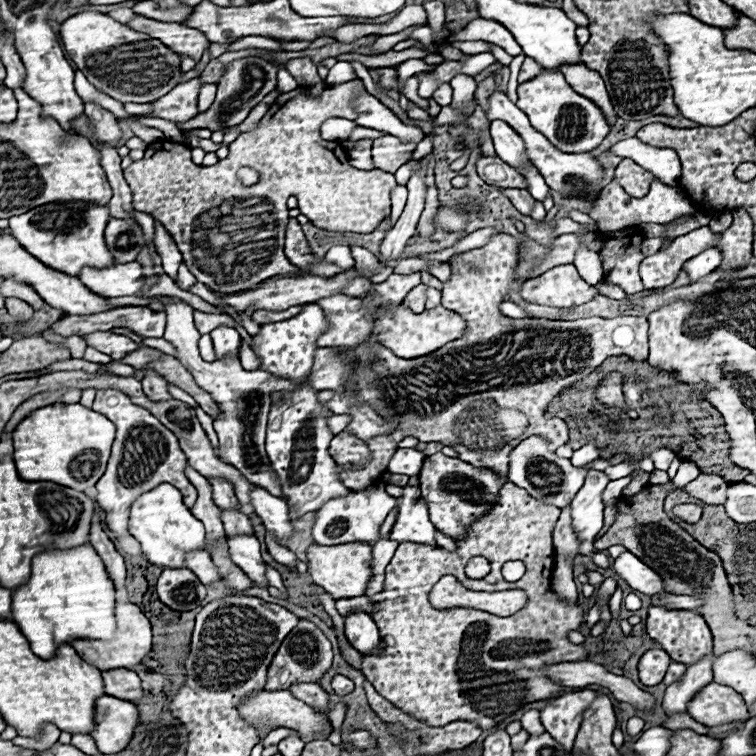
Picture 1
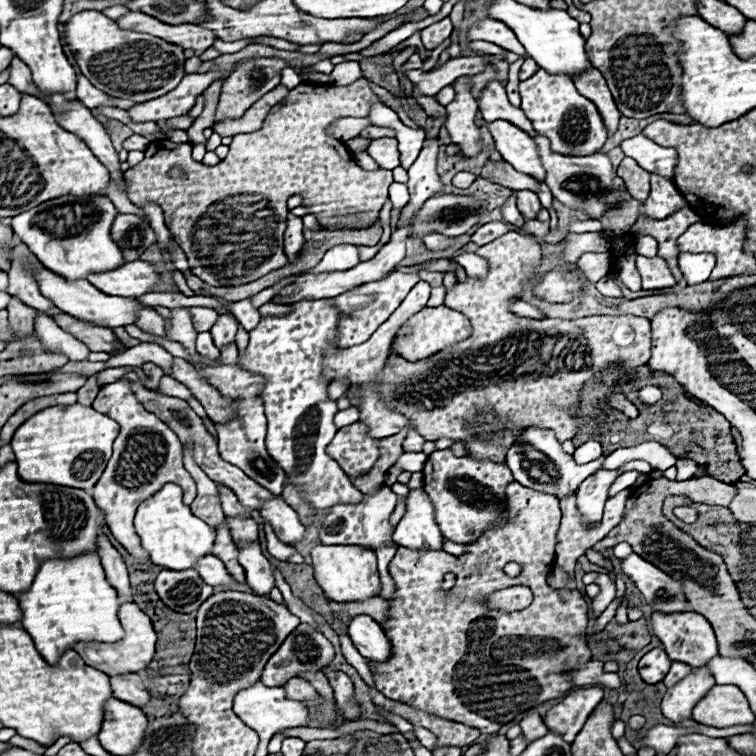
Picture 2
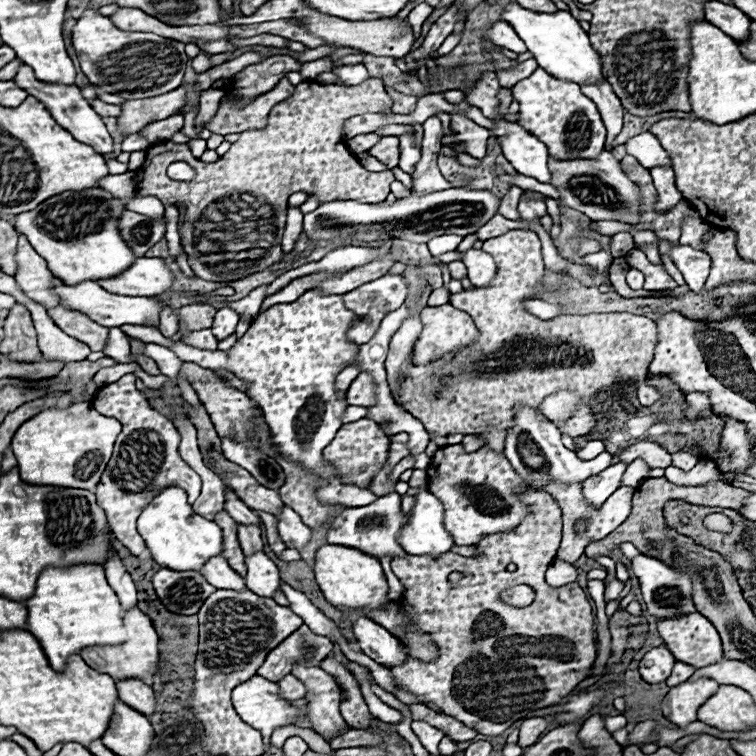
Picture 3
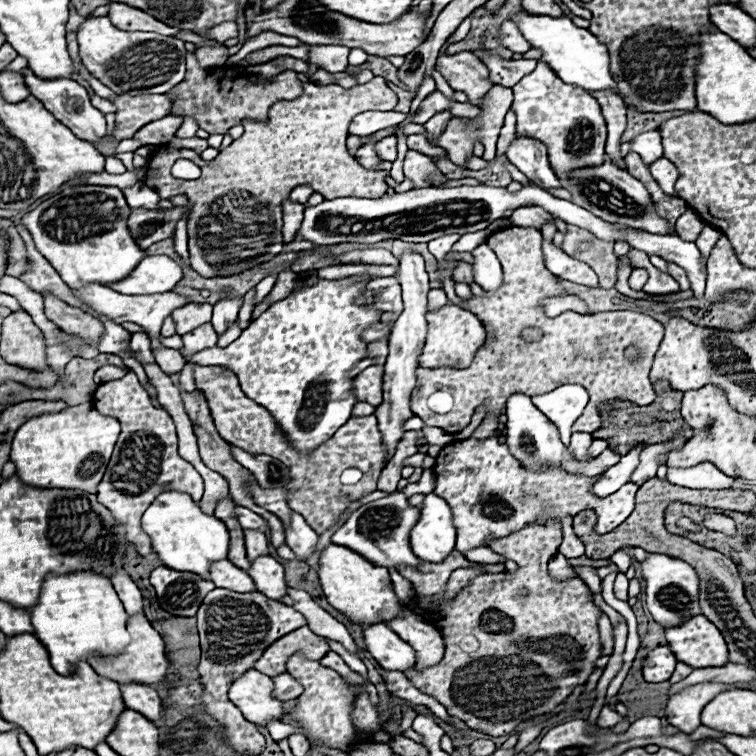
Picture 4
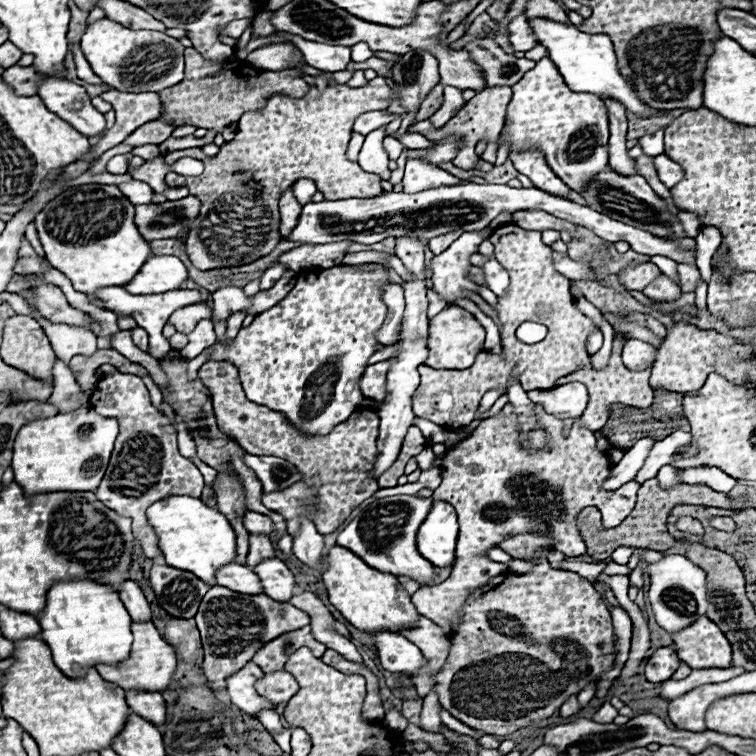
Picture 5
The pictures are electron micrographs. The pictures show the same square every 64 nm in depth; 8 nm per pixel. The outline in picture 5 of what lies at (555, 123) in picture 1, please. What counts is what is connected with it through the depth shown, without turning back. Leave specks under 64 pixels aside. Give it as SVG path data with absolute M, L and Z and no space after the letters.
M550 58L538 60L512 90L514 96L506 114L508 132L500 136L500 142L510 140L510 150L524 150L528 146L542 148L554 174L568 188L580 192L602 166L608 166L608 116L604 102L594 94L572 92Z

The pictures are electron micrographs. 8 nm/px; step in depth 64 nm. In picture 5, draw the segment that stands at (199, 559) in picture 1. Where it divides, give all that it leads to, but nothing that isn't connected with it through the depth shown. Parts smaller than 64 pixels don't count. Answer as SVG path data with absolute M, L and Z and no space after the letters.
M234 562L224 564L216 570L216 584L230 588L234 592L240 592L240 594L260 594L260 592L264 592L258 576L248 566L240 566L240 564L234 564Z

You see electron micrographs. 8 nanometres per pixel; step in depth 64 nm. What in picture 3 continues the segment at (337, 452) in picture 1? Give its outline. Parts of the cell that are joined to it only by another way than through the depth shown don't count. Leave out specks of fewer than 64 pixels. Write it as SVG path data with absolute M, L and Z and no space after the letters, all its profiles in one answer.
M362 418L356 422L344 424L338 430L336 438L324 448L324 459L336 466L340 476L354 474L356 484L360 488L366 488L370 484L370 480L374 478L374 474L382 468L382 464L386 460L386 448L388 448L388 438L386 438L386 434L382 434L380 426L370 422L368 418Z

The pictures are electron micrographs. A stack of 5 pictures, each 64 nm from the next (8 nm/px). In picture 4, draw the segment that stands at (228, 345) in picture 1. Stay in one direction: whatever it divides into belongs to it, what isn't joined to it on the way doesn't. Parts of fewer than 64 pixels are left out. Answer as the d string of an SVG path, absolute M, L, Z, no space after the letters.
M224 298L218 304L214 304L212 326L218 332L218 336L224 334L238 320L240 304L242 304L242 298Z

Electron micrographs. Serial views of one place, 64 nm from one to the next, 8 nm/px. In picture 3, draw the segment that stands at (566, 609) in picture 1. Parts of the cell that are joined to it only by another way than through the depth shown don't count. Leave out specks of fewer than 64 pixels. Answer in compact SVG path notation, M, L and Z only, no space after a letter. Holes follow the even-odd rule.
M522 486L514 488L522 504L530 506L530 514L522 520L522 526L516 530L488 534L476 544L478 556L458 556L454 552L446 552L438 558L434 556L414 556L408 554L404 558L392 560L392 572L404 586L400 598L400 610L410 618L406 628L410 632L428 634L438 648L438 656L432 662L422 662L414 656L408 656L402 666L392 666L390 672L396 678L400 690L416 694L420 704L432 702L446 716L456 718L458 722L478 730L486 736L500 736L506 728L510 728L516 720L528 718L532 710L540 710L552 704L558 704L564 696L568 696L574 686L578 686L588 670L594 664L596 648L594 648L594 616L592 606L586 598L586 592L576 584L566 584L560 588L552 588L544 580L544 572L550 561L556 557L562 536L562 513L556 500L542 490L526 490ZM522 530L522 532L520 532ZM534 540L534 542L532 542ZM509 563L517 566L516 572L508 572ZM446 572L460 572L460 582L448 586L444 590ZM516 584L526 584L534 588L536 598L526 608L514 608L500 602L500 592L508 590ZM524 636L536 640L524 640ZM524 656L524 658L522 658ZM524 660L524 666L522 666Z

